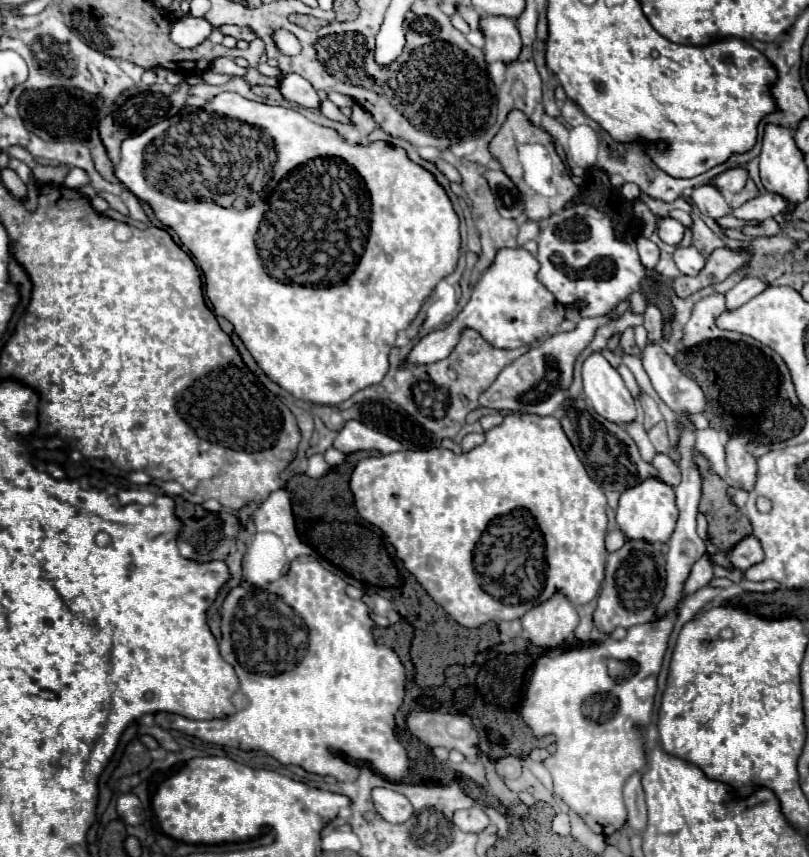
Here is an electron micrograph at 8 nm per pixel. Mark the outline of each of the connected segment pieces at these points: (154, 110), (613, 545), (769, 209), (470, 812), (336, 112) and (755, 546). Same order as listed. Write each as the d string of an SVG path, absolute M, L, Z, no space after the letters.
M164 81L164 83L150 85L150 87L134 87L126 95L118 97L112 107L112 113L98 121L98 135L100 135L100 141L102 141L110 161L114 165L120 161L120 145L124 139L128 139L132 135L140 135L148 127L178 115L186 107L188 95L190 95L190 85L186 81L180 81L178 85L170 85Z
M619 529L610 532L605 538L605 545L608 553L617 551L624 545L624 543L625 536Z
M760 195L752 201L746 201L738 209L732 209L732 215L736 219L746 219L746 221L764 221L764 219L776 217L784 209L786 209L786 201L782 197Z
M472 807L472 809L466 809L466 811L458 811L458 813L454 815L454 823L456 823L456 827L462 829L462 831L480 833L484 827L488 827L490 819L488 819L488 815L484 813L484 809Z
M322 99L322 115L326 115L328 119L332 119L332 121L340 121L340 123L352 123L350 121L350 117L346 117L332 101L328 101L328 99Z
M746 537L744 541L740 541L740 545L736 545L736 549L732 549L732 553L728 553L728 559L734 563L734 567L746 571L764 559L764 551L760 541L756 541L754 537Z

